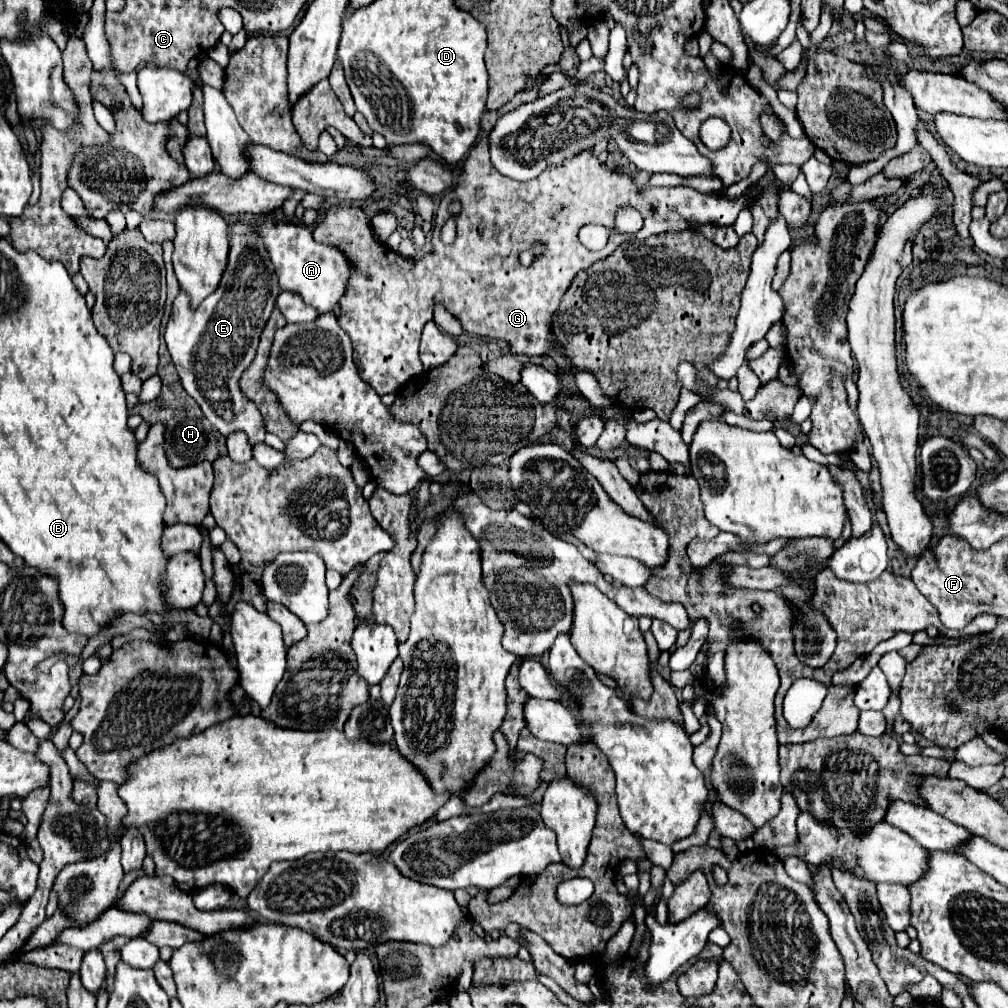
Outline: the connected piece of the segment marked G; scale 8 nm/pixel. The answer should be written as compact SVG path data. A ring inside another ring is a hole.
M482 138L480 144L474 144L474 146L470 148L468 158L466 158L466 162L464 162L464 172L462 172L462 176L460 176L460 180L458 180L458 186L452 188L452 190L448 190L448 192L442 196L442 200L440 200L440 206L438 206L438 212L436 212L436 218L434 218L434 230L432 230L432 252L428 252L422 260L404 258L404 256L392 252L386 244L382 244L382 242L374 236L372 226L370 226L370 220L368 220L366 212L364 212L360 206L330 206L330 208L324 212L322 220L312 228L312 234L316 236L316 240L324 240L326 244L336 244L336 248L340 248L340 250L352 260L354 272L352 272L352 280L350 280L350 284L348 284L348 292L344 294L344 300L340 300L340 316L338 316L338 322L340 322L340 326L342 326L342 328L350 334L350 338L352 338L352 346L354 346L354 362L356 362L356 368L358 368L358 372L360 372L360 378L362 378L364 382L368 382L378 394L390 394L390 392L400 390L400 386L406 384L410 378L422 374L422 362L420 362L420 358L418 358L420 334L422 334L424 324L426 324L428 320L432 320L432 316L434 316L434 306L436 306L436 304L444 304L444 306L448 308L448 312L460 320L464 332L470 332L470 334L482 334L482 336L490 336L490 338L506 338L506 340L510 342L512 352L516 352L516 354L528 354L528 356L540 356L540 354L546 354L546 352L550 350L550 342L552 342L552 336L550 336L552 314L556 312L556 308L558 308L558 304L560 304L560 298L562 298L564 292L568 290L572 278L574 278L580 270L592 266L592 264L598 262L598 260L604 260L604 258L610 256L610 254L616 250L616 246L622 244L622 242L646 240L648 236L654 236L654 234L660 234L660 232L668 232L668 230L680 232L680 230L690 228L692 224L720 224L720 226L730 226L730 224L736 220L740 208L746 208L746 206L748 206L748 200L744 200L744 194L742 194L736 202L730 202L726 196L716 198L716 196L712 196L712 194L702 194L702 192L698 192L698 190L694 190L694 188L686 188L686 186L652 188L652 190L642 192L640 188L634 186L634 182L632 182L628 176L618 174L618 172L612 172L612 170L608 170L604 164L600 164L598 158L592 156L592 150L586 150L586 152L578 154L576 158L566 160L562 166L548 166L538 178L534 178L534 180L530 180L530 182L516 182L516 180L512 180L512 178L502 176L502 174L492 166L490 156L488 156L488 140ZM452 202L460 202L462 210L460 210L460 212L456 214L456 218L454 218L454 222L456 222L456 230L458 230L456 242L454 242L452 246L446 246L446 244L442 244L438 232L440 232L440 226L450 218L450 210L448 210L448 208L450 208ZM620 206L632 206L632 208L638 208L638 210L642 212L642 216L644 216L644 226L642 226L638 232L634 232L634 234L622 234L622 232L614 230L614 220L616 220L616 212L618 212ZM584 224L602 224L602 226L606 226L606 228L610 230L608 246L602 248L602 250L598 250L598 252L592 252L592 250L588 250L586 246L582 246L582 242L578 240L578 230L580 230ZM538 242L544 246L544 252L542 252L540 256L536 256L534 262L532 262L530 266L524 268L524 266L520 264L520 260L518 260L518 254L520 254L522 250L530 250L530 248L534 248Z

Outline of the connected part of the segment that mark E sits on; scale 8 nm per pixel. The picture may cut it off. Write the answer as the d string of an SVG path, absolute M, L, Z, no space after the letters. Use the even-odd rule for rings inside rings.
M242 222L230 228L228 268L222 276L220 288L208 296L200 308L192 310L184 292L176 296L164 340L178 376L182 376L184 390L200 404L204 416L222 436L240 430L254 446L264 442L264 422L254 402L240 394L238 380L244 368L254 360L260 332L274 310L280 286L276 284L276 274L272 272L272 264L268 264L268 256L264 256L264 248L248 238L248 234L250 230Z

